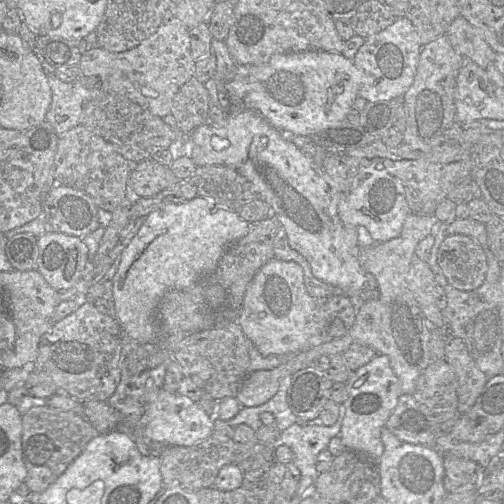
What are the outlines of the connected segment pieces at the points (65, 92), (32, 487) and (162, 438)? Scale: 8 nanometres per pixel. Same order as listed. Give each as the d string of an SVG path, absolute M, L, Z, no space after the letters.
M54 74L46 76L52 93L46 121L57 136L61 136L81 124L83 106L88 101L102 96L104 92L99 89L88 89L79 80L62 82Z
M48 405L30 408L22 415L22 451L27 476L24 483L31 492L42 493L53 484L82 453L98 432L83 414L63 411Z
M163 389L150 402L141 417L141 431L155 446L192 446L212 435L213 421L196 402Z

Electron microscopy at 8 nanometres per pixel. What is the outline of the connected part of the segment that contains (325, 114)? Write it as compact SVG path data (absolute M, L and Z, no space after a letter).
M317 50L275 54L261 65L236 66L236 74L244 74L248 82L243 105L259 113L277 131L290 132L297 136L309 136L346 121L363 82L363 72L356 67L353 60L341 53Z

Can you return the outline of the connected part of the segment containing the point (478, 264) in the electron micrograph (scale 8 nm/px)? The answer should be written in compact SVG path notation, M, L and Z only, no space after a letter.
M448 235L438 251L438 265L450 285L461 291L480 287L488 269L483 248L468 236Z

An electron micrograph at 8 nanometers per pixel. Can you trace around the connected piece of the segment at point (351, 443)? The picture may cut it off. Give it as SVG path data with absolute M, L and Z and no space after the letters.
M377 354L369 363L350 373L347 399L343 404L345 417L339 433L347 450L363 455L377 465L384 452L382 429L386 427L401 394L401 383L393 372L387 355Z

